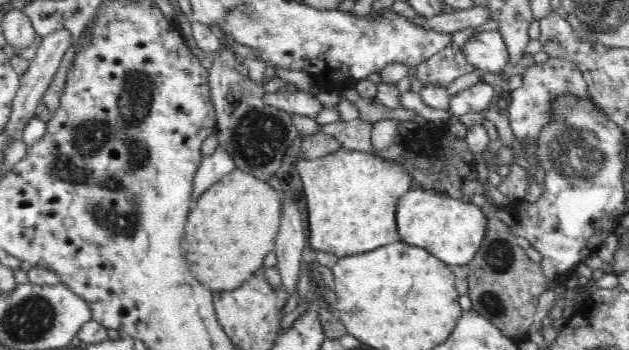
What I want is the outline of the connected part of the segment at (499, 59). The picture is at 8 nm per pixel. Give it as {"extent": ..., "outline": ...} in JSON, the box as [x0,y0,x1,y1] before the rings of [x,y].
{"extent":[462,30,509,73],"outline":[[[496,30],[476,33],[462,50],[467,62],[483,72],[502,73],[509,64],[506,43]]]}

